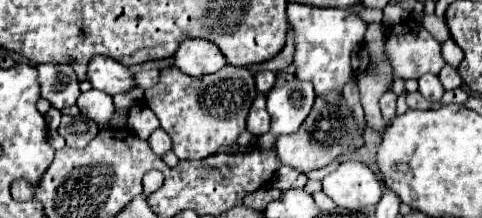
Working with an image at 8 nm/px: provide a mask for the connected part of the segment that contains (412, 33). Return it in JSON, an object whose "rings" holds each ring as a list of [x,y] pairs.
{"rings":[[[408,18],[396,26],[386,28],[386,38],[384,38],[384,58],[390,62],[392,66],[392,78],[414,78],[418,80],[424,74],[438,74],[444,68],[444,58],[440,54],[440,44],[434,40],[434,36],[422,28],[416,20]]]}

